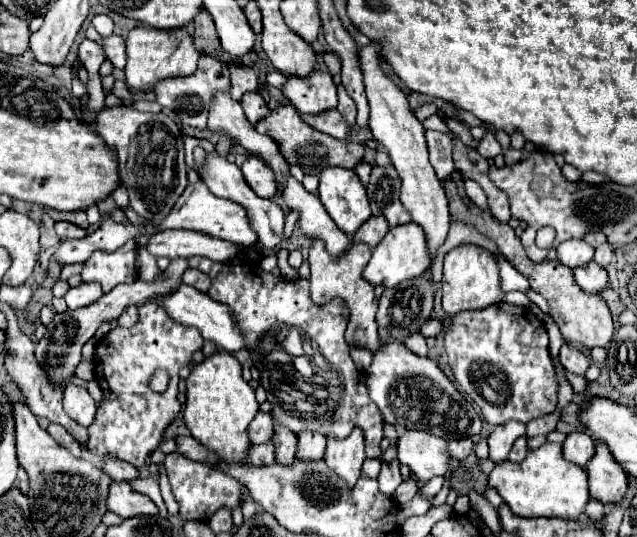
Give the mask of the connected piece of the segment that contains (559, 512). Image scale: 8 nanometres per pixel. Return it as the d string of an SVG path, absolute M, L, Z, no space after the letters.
M546 442L538 450L530 450L528 456L520 462L502 462L488 476L488 484L494 486L504 502L516 516L524 518L562 518L578 520L590 500L588 496L588 478L586 470L570 464L562 456L562 446Z

